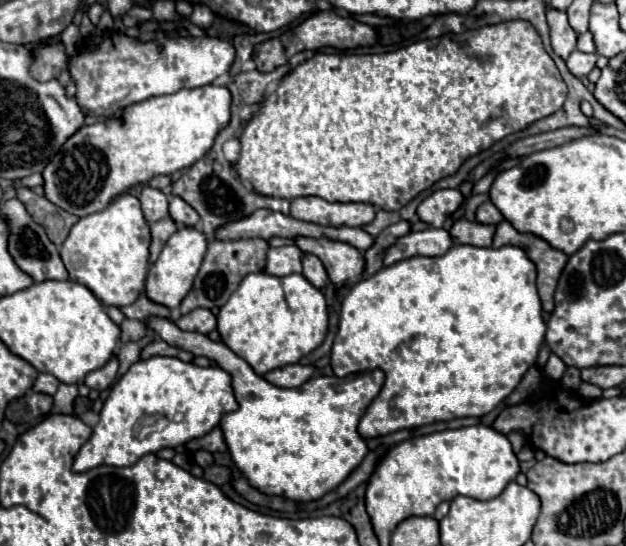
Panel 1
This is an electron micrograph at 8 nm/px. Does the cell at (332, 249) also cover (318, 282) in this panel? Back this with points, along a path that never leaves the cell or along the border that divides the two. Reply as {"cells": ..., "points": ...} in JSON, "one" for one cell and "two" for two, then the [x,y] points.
{"cells":"two","points":[[304,253],[314,254],[323,262],[329,273],[330,283]]}

